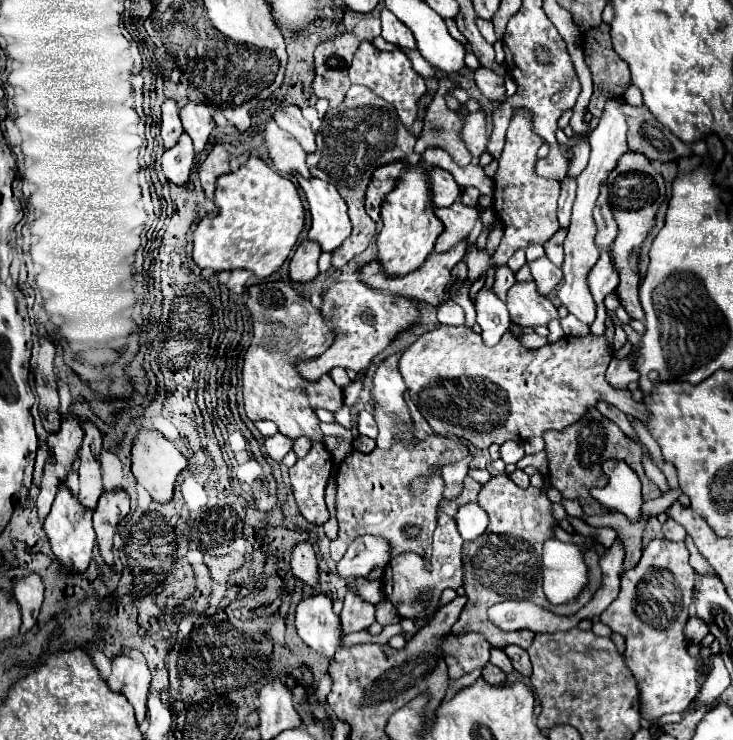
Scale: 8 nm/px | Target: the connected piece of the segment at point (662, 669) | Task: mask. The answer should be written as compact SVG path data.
M664 538L652 540L644 548L640 562L622 574L618 598L600 614L600 622L626 640L624 658L638 682L642 716L646 720L672 712L686 712L700 692L698 680L712 670L710 662L700 662L688 654L684 636L694 584L696 572L688 564L686 544Z

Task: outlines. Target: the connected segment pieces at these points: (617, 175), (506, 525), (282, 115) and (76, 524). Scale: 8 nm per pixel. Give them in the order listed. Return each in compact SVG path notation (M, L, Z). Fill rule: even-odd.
M626 152L618 160L616 170L612 170L612 174L608 176L608 182L606 184L608 184L608 190L610 190L608 202L610 202L610 208L612 208L614 220L618 224L618 236L616 236L616 240L614 240L612 248L610 248L612 262L616 266L618 278L620 278L620 284L616 288L616 294L620 298L622 308L630 314L630 318L642 320L644 318L644 312L642 312L642 306L638 302L638 286L640 286L640 270L638 270L638 264L640 264L640 256L636 254L636 248L640 248L644 244L648 232L654 226L656 212L658 212L660 204L666 198L664 178L652 168L650 160L644 158L644 154ZM632 258L636 258L636 264L632 264Z
M498 474L498 476L492 476L482 486L478 494L478 504L484 506L484 510L488 512L490 524L480 538L472 542L464 542L462 558L464 558L464 588L468 594L468 604L462 610L458 622L452 626L452 634L464 634L464 630L468 628L484 634L484 638L496 648L506 648L508 644L516 644L526 650L528 646L532 646L534 632L500 630L488 620L488 614L486 614L488 608L504 600L530 600L554 614L572 616L580 608L584 608L592 600L596 590L602 586L602 570L598 564L600 556L594 550L586 554L590 582L588 582L588 588L582 592L582 596L566 606L552 606L542 592L542 574L540 574L540 550L548 538L554 538L552 526L556 524L550 512L552 502L548 500L546 490L534 488L534 486L528 486L526 490L522 490L506 474Z
M288 104L288 106L278 108L278 110L274 112L274 122L276 122L282 130L290 132L290 134L300 142L300 146L302 146L306 152L314 152L314 150L316 150L314 132L312 132L312 128L310 128L310 122L302 116L302 112L300 112L298 106Z
M64 482L64 486L60 486L60 490L56 494L52 510L48 512L48 518L44 520L44 532L50 538L52 552L62 562L62 566L68 568L68 570L84 572L88 568L90 560L92 560L92 548L96 544L96 534L94 534L94 528L92 528L92 512L94 510L80 506L78 496L74 496Z

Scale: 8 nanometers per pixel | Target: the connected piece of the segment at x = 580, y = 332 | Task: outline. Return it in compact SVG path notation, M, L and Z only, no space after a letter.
M568 314L566 318L562 318L560 324L562 324L562 328L564 328L564 332L566 332L568 336L586 336L586 334L588 334L588 326L582 324L582 322L572 314Z

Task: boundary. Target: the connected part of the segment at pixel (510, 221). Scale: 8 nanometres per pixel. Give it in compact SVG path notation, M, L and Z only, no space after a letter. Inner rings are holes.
M516 108L508 126L506 134L506 146L498 160L498 172L494 176L494 210L504 226L504 238L496 250L496 256L490 258L486 252L478 252L472 248L466 256L468 262L468 278L476 280L480 274L486 274L488 266L500 266L506 264L508 258L518 250L526 248L530 242L544 244L560 226L556 220L556 202L560 194L558 180L546 180L538 178L534 174L536 164L536 152L544 144L544 140L532 130L532 112L526 108Z

